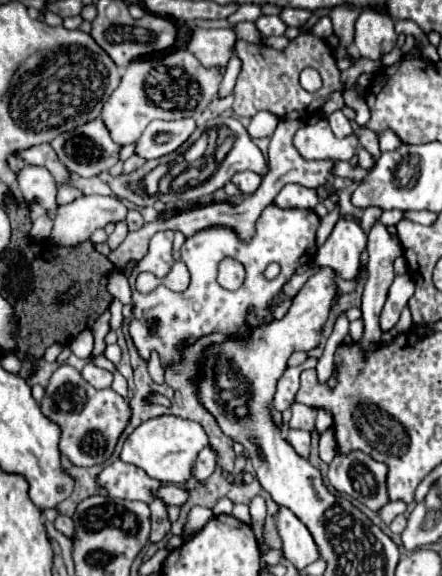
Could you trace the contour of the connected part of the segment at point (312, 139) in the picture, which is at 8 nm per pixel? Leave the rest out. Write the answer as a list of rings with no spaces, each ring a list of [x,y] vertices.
[[[319,119],[313,125],[303,125],[293,139],[297,151],[305,159],[331,159],[331,161],[349,161],[353,157],[353,151],[357,151],[357,137],[347,135],[343,139],[335,137],[329,123],[325,119]]]

